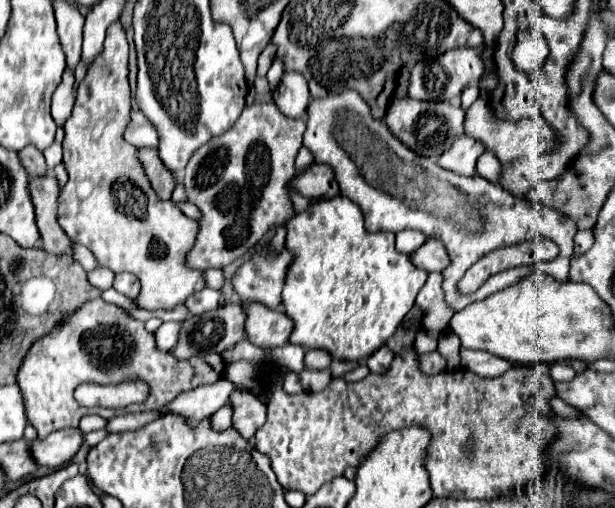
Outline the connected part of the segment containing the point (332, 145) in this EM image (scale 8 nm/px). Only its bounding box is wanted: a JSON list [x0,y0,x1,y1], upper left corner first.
[304,89,576,313]

